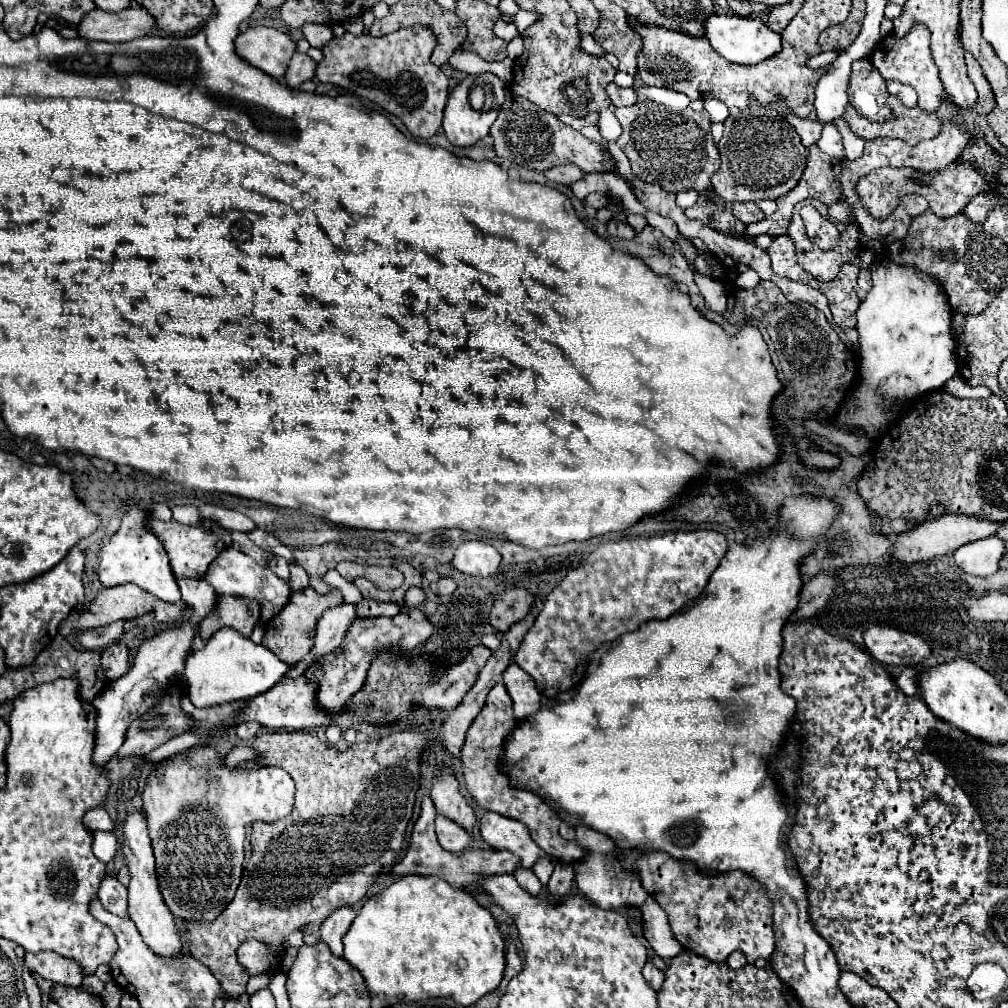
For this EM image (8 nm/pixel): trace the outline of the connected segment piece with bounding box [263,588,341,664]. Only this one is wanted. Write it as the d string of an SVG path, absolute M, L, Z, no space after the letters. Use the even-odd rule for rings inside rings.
M303 588L303 590L293 592L287 606L267 624L263 646L267 646L283 662L295 664L295 662L303 660L309 654L311 646L313 646L315 622L319 620L319 614L323 614L323 610L339 606L339 604L341 604L341 592L337 588L331 590L327 596L319 596L313 588Z

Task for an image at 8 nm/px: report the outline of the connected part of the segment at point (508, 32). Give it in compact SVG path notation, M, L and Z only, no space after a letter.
M497 20L497 22L495 22L495 34L497 34L499 38L503 38L505 42L509 42L511 38L517 36L517 28L515 28L515 24L505 24L503 20Z

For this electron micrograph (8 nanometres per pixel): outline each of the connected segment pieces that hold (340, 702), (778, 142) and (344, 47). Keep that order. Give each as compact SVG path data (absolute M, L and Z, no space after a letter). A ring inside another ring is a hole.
M419 608L401 610L395 618L355 618L347 638L341 642L339 650L323 656L319 662L305 670L305 676L317 684L317 704L323 712L331 716L339 714L349 706L353 696L363 688L367 670L379 650L415 650L433 634L433 624Z
M757 104L745 110L731 110L717 148L721 168L711 176L711 186L715 194L727 202L757 202L763 198L777 200L799 182L809 154L785 116L771 106Z
M409 26L381 38L345 32L339 38L333 36L331 42L321 48L323 60L317 64L315 78L323 84L351 90L353 94L375 102L385 112L395 114L415 138L431 138L441 128L449 92L447 76L429 60L435 42L437 38L429 26Z

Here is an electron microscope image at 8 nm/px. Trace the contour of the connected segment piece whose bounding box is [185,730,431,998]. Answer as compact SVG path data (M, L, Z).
M267 730L255 738L253 748L263 756L263 766L279 766L295 780L295 808L285 820L273 824L257 822L253 826L253 856L243 870L239 890L227 910L213 922L185 922L185 944L191 956L213 972L227 998L239 998L249 980L249 974L237 962L237 946L245 938L281 946L281 940L291 932L305 926L321 926L333 910L361 902L379 870L395 864L397 858L387 858L387 852L399 852L403 846L405 830L413 816L415 792L419 790L421 754L429 740L423 732L399 732L377 742L357 742L345 750L337 750L317 736L293 730Z

